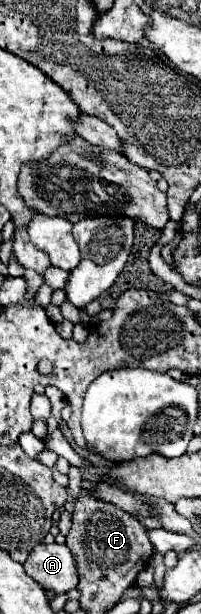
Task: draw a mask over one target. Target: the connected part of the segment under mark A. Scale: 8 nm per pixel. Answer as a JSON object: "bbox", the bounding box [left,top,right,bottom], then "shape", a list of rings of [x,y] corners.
{"bbox":[24,545,78,593],"shape":[[[36,545],[24,561],[24,569],[38,585],[54,593],[68,593],[78,585],[76,561],[66,545]]]}

